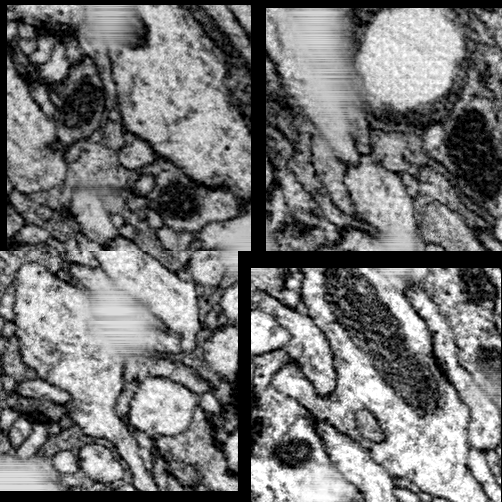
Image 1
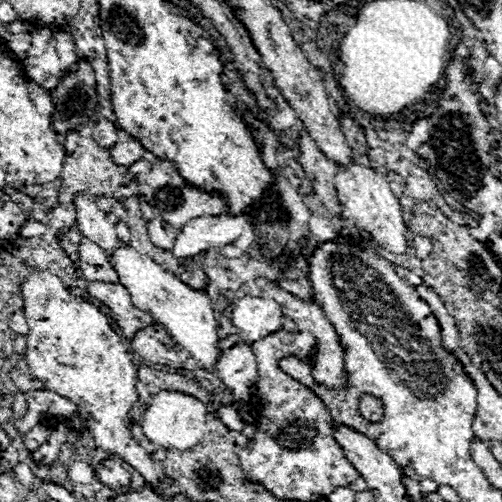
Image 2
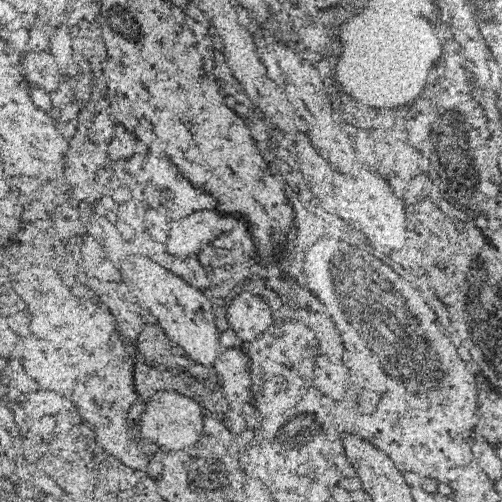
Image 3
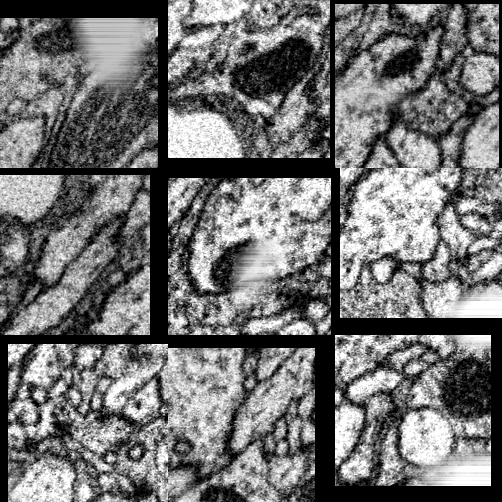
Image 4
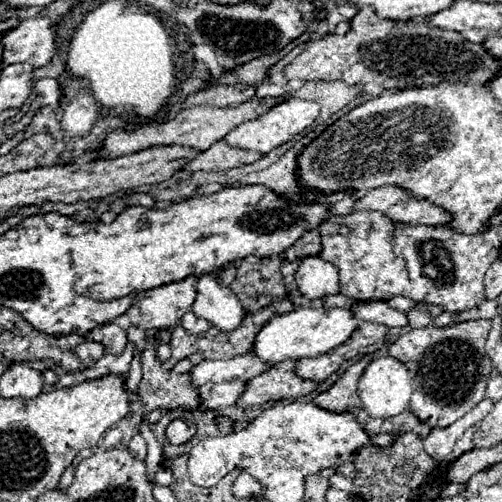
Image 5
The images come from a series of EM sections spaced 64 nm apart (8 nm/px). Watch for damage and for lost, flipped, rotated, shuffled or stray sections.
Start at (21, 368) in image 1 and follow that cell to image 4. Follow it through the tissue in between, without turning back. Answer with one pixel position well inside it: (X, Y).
(438, 268)

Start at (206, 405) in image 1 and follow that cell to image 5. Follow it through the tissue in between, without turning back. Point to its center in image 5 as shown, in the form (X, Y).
(417, 318)

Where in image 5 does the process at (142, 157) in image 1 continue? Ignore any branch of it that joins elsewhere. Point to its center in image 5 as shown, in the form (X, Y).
(114, 340)

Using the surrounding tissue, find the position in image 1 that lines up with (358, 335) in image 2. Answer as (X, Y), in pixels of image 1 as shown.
(357, 352)

